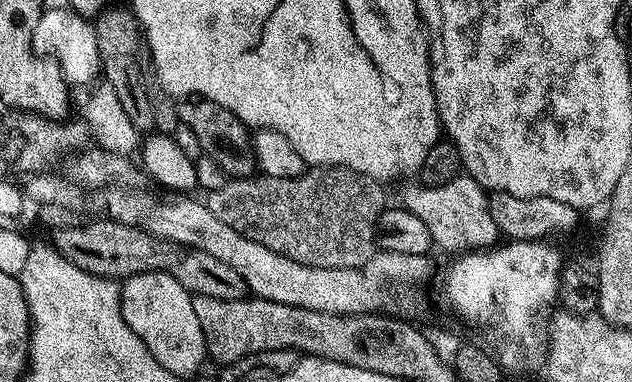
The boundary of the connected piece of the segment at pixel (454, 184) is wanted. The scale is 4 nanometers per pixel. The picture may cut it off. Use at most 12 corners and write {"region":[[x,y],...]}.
{"region":[[460,174],[401,204],[450,254],[500,243],[488,193]]}

